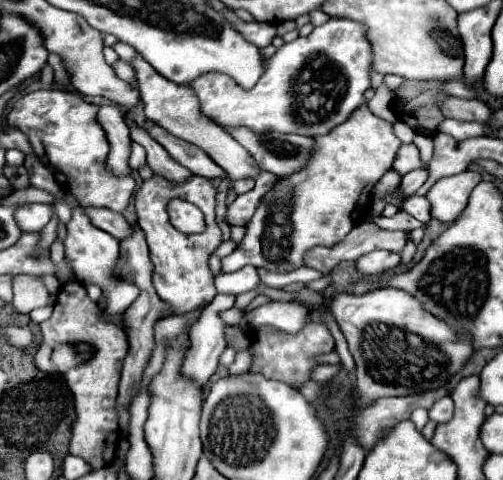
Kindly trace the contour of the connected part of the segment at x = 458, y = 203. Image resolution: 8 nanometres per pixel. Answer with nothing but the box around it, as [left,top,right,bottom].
[426,171,482,223]

